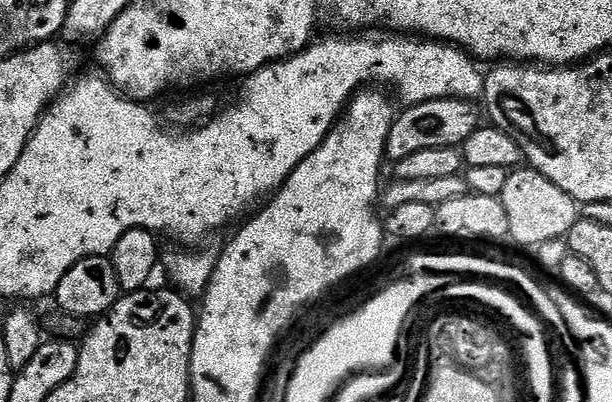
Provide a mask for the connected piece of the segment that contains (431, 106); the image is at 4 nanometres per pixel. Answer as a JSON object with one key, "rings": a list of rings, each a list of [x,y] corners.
{"rings":[[[440,98],[439,100],[429,100],[428,102],[420,102],[419,104],[411,103],[410,108],[406,108],[397,113],[394,118],[394,124],[390,127],[390,132],[386,138],[386,156],[391,161],[397,162],[408,158],[408,154],[416,154],[420,150],[432,150],[433,148],[453,148],[461,145],[466,140],[468,134],[475,132],[480,127],[478,120],[478,112],[480,116],[480,108],[473,100],[449,100],[448,98]]]}

